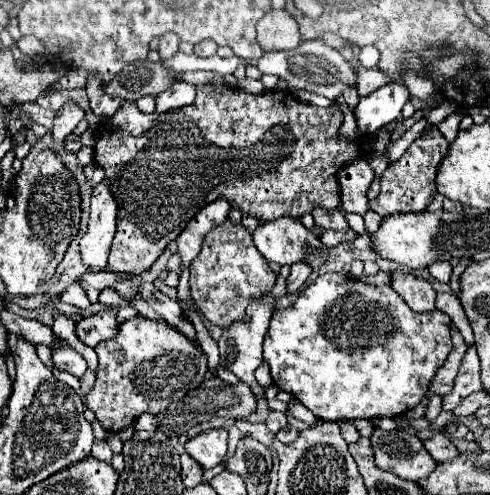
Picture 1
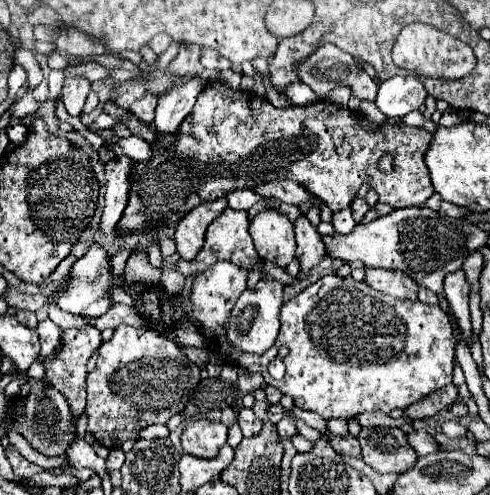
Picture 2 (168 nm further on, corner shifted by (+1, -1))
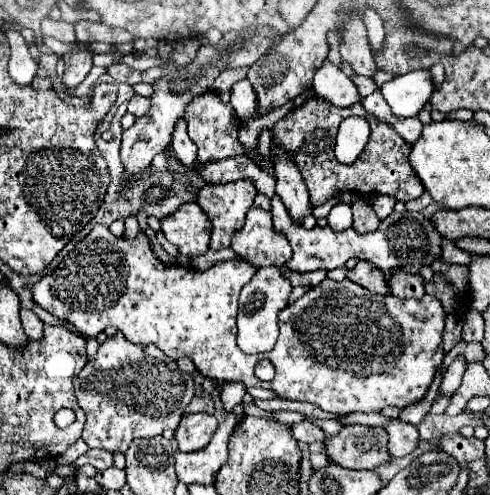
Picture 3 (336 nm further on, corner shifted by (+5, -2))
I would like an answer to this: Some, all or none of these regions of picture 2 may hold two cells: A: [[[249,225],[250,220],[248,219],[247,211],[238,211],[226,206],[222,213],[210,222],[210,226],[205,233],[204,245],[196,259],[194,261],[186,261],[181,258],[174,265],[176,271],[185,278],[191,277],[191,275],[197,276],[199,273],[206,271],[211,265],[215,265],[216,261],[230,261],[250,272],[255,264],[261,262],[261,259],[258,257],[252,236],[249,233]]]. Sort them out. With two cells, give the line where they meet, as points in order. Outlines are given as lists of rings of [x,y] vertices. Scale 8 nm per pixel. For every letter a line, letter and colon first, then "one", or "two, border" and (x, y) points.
A: one

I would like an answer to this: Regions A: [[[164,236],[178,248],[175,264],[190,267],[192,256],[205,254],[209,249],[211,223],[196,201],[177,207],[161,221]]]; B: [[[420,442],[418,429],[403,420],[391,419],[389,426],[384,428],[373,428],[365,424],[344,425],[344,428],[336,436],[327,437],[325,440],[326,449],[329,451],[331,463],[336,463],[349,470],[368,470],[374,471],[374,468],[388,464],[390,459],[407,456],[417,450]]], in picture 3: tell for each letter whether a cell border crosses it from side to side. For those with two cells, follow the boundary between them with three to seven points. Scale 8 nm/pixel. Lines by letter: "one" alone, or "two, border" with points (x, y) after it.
A: one
B: two, border (386, 429), (388, 437), (387, 449), (392, 456)

